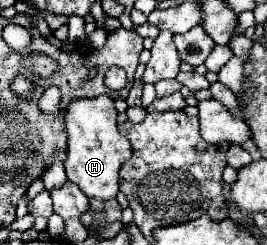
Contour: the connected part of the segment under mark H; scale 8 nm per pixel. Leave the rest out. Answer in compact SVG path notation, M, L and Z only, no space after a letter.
M100 95L94 99L76 99L68 105L64 113L68 131L68 159L64 161L66 175L88 197L102 201L116 197L120 183L120 167L132 157L130 141L120 135L116 117L118 111L114 109L114 99L108 95Z

